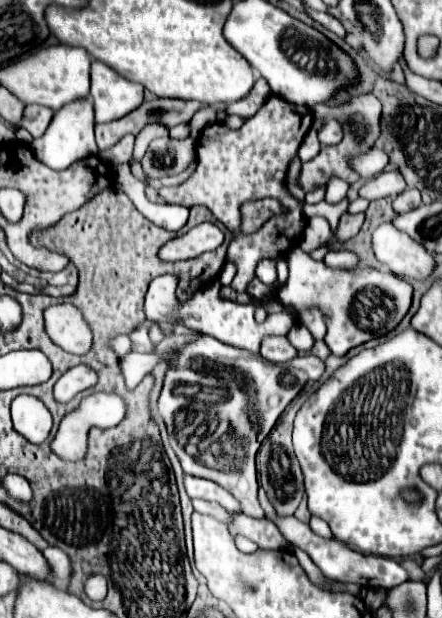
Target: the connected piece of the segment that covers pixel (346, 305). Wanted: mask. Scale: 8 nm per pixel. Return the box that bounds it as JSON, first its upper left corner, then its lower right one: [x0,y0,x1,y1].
[279,247,413,357]

